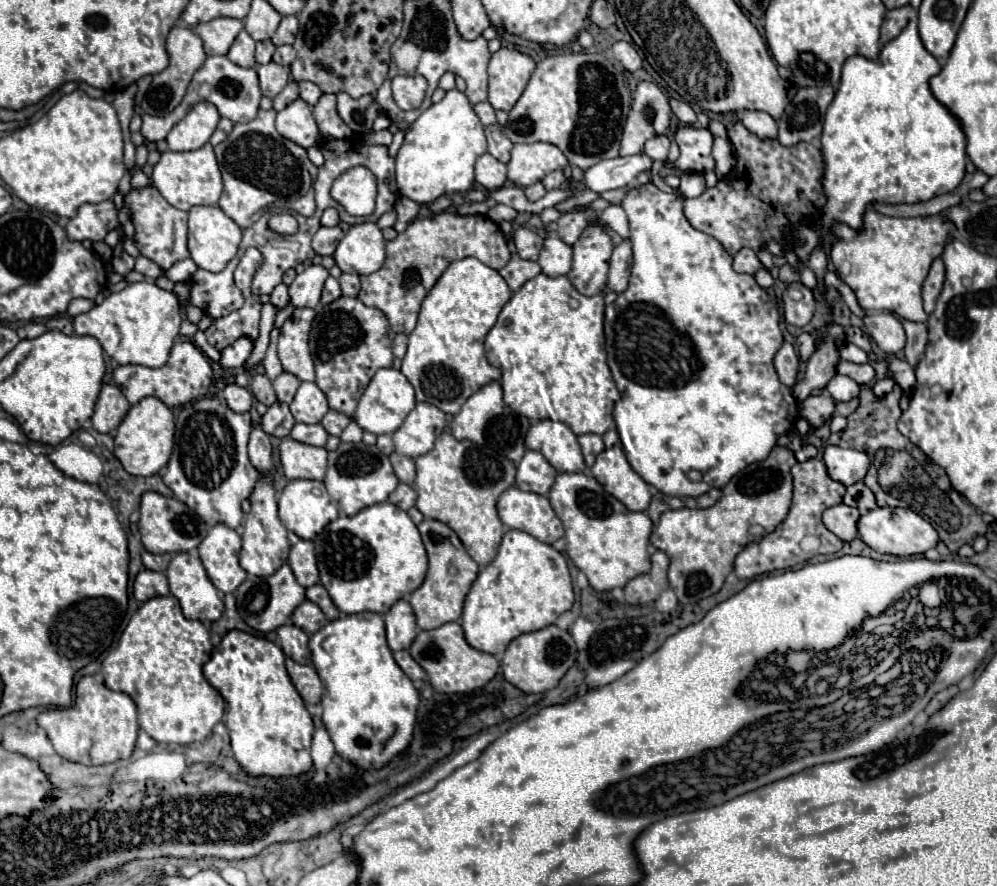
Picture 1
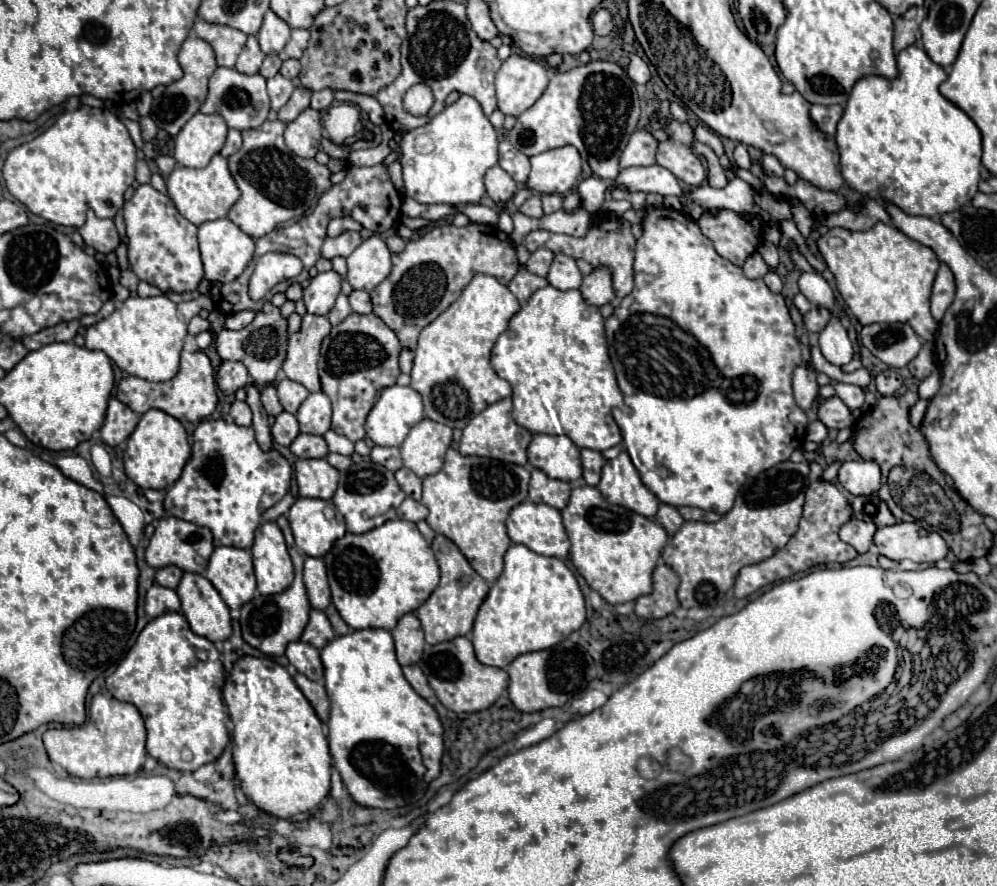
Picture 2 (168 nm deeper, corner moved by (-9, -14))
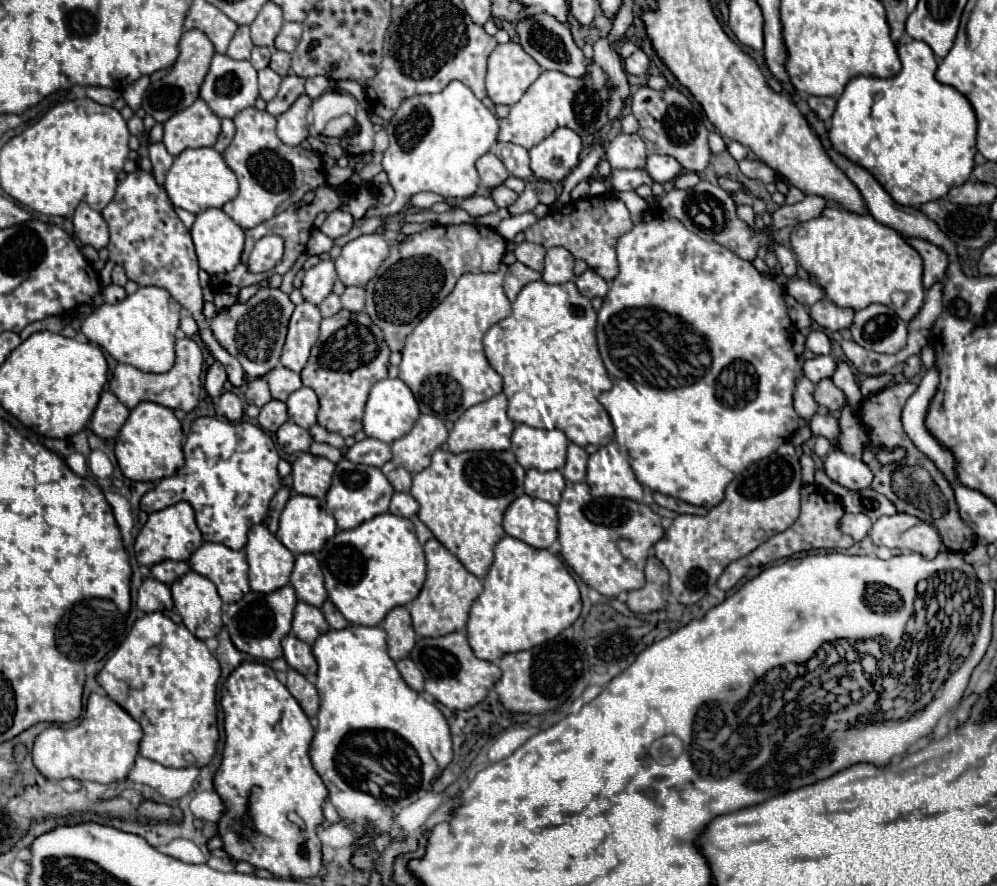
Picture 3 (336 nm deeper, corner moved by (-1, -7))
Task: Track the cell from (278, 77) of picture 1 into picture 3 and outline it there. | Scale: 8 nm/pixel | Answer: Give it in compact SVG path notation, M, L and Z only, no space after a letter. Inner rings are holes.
M266 67L266 69L258 71L258 81L260 81L260 97L264 101L270 101L276 97L280 83L282 83L282 77L276 75L270 67Z

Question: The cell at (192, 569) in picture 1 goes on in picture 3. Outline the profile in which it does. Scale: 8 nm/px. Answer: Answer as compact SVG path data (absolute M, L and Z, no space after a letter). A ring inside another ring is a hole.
M188 571L170 585L170 591L182 623L198 639L218 635L222 629L222 601L216 593L216 585L210 579Z

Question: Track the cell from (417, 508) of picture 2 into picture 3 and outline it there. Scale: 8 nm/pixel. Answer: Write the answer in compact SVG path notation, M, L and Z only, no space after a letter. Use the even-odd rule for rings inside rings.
M394 493L390 501L390 513L400 517L412 517L418 513L418 503L410 493Z

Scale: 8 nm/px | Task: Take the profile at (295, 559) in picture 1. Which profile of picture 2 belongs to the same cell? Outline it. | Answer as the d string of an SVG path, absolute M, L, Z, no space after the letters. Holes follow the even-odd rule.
M304 558L304 584L310 606L316 610L326 610L326 606L330 604L330 586L322 558Z

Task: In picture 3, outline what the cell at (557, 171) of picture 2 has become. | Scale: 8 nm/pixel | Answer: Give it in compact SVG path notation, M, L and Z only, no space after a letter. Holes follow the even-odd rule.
M566 127L530 149L530 169L536 179L560 183L576 165L582 151L582 139Z

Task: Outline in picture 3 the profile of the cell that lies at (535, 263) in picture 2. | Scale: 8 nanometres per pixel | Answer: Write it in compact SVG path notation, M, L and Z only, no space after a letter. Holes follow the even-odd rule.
M520 243L516 249L514 249L514 255L520 263L524 263L526 267L534 269L534 271L542 271L544 267L544 257L546 257L546 249L536 245L536 243Z

